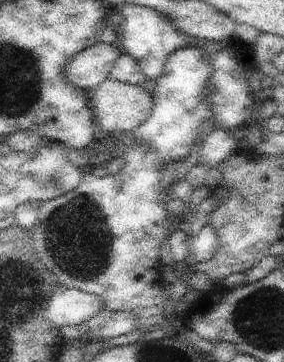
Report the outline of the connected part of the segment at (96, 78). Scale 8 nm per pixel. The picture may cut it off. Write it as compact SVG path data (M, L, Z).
M97 42L77 53L65 67L65 77L79 89L91 93L109 78L109 73L119 59L121 51L113 44Z

